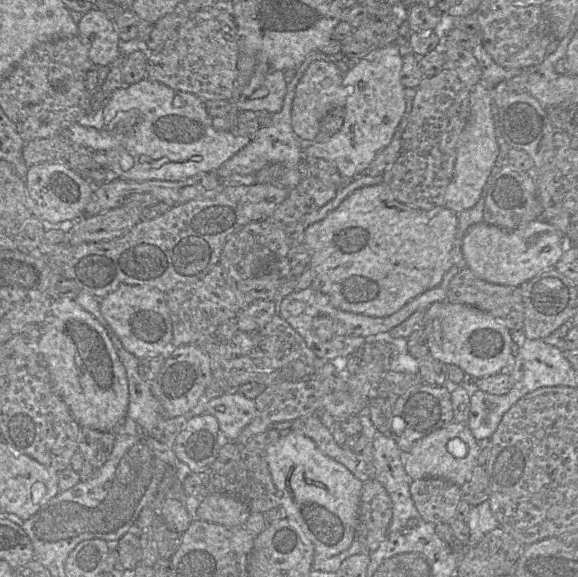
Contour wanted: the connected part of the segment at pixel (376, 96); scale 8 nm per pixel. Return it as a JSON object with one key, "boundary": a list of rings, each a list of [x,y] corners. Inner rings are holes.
{"boundary":[[[396,43],[376,49],[356,61],[343,77],[348,97],[341,129],[324,143],[312,143],[304,155],[334,163],[345,181],[362,175],[375,157],[392,141],[405,111],[405,87],[401,83],[404,50]]]}

